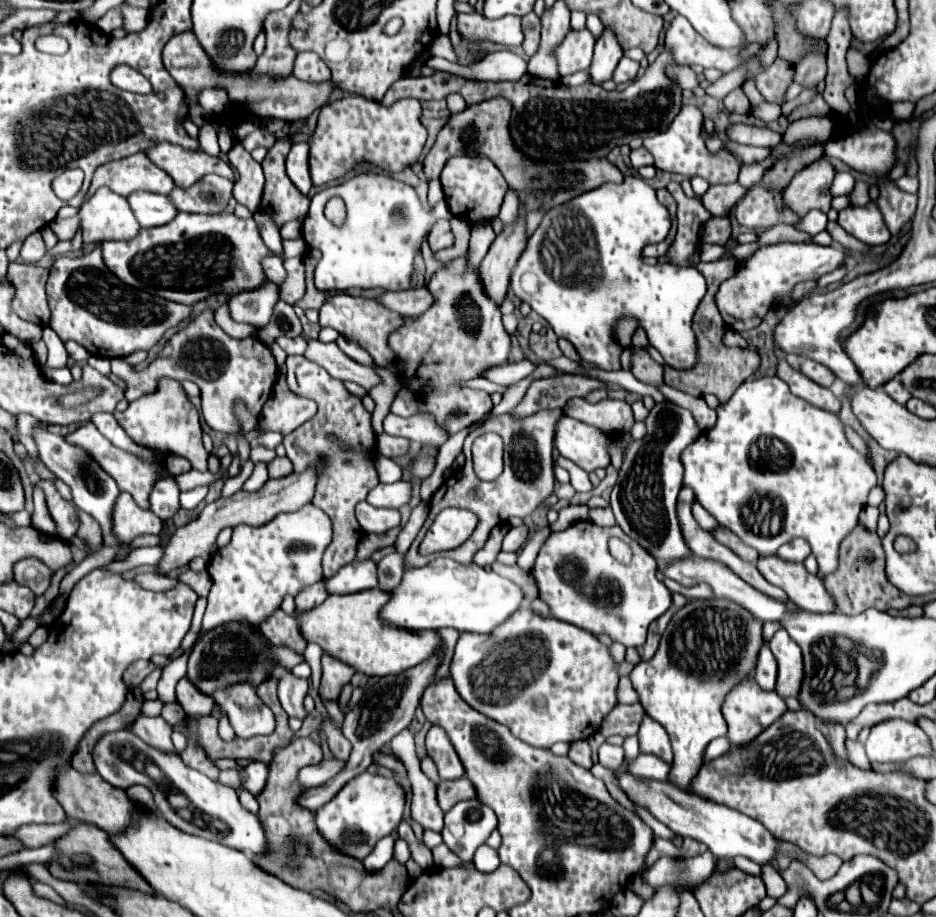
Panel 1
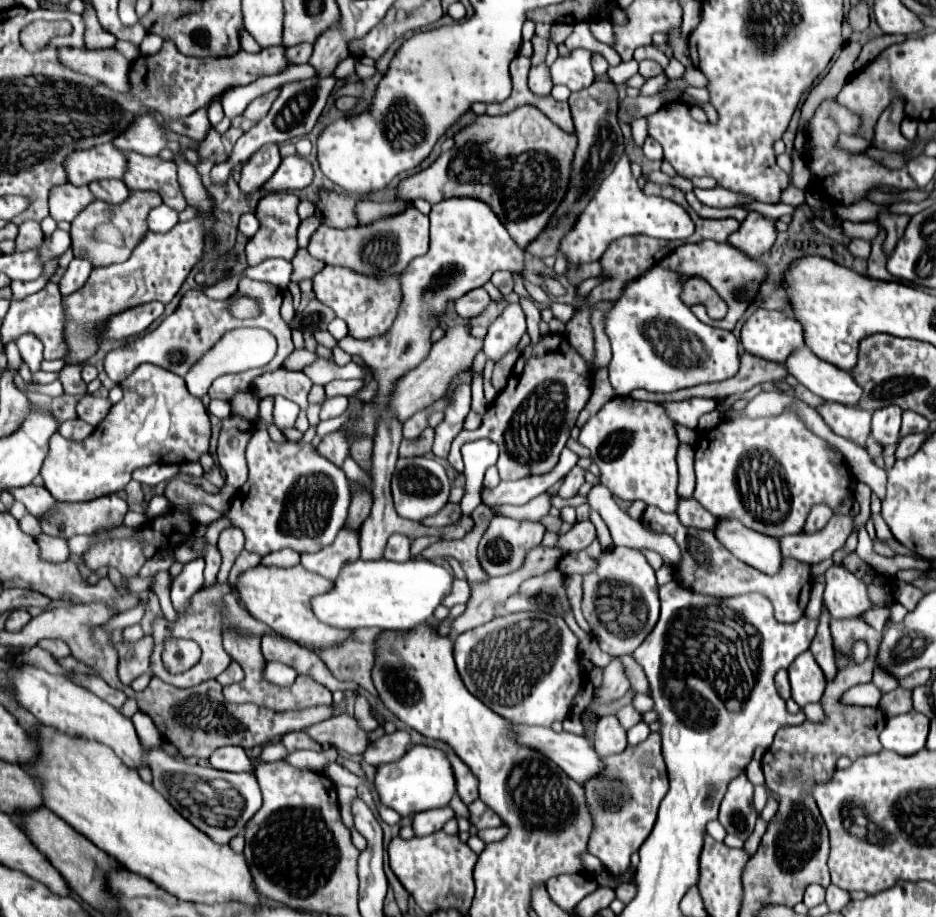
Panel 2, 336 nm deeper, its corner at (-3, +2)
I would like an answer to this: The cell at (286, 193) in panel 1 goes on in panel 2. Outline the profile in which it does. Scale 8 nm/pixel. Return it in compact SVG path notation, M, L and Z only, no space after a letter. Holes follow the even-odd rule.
M272 192L272 194L266 194L264 198L260 198L258 206L256 206L256 216L260 220L260 230L248 240L246 244L246 260L248 260L248 266L256 266L268 258L284 258L284 260L292 260L296 250L298 250L298 244L296 244L296 230L298 230L298 224L300 224L300 218L298 218L298 204L300 204L300 198L296 194L282 194L282 192Z

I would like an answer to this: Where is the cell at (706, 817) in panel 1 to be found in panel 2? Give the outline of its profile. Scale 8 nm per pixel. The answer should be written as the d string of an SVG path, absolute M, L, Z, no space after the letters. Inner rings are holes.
M514 726L514 730L516 730L518 740L524 742L524 746L530 746L530 748L542 752L544 756L552 758L572 780L576 780L580 784L604 774L604 770L606 770L604 760L596 754L592 742L586 740L584 736L576 736L576 734L568 734L568 732L554 732L552 728L540 728L540 726Z

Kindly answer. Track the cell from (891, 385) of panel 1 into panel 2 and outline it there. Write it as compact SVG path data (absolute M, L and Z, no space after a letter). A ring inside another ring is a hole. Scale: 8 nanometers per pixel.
M886 406L872 414L872 436L882 446L894 444L900 438L900 418L902 418L900 406Z

